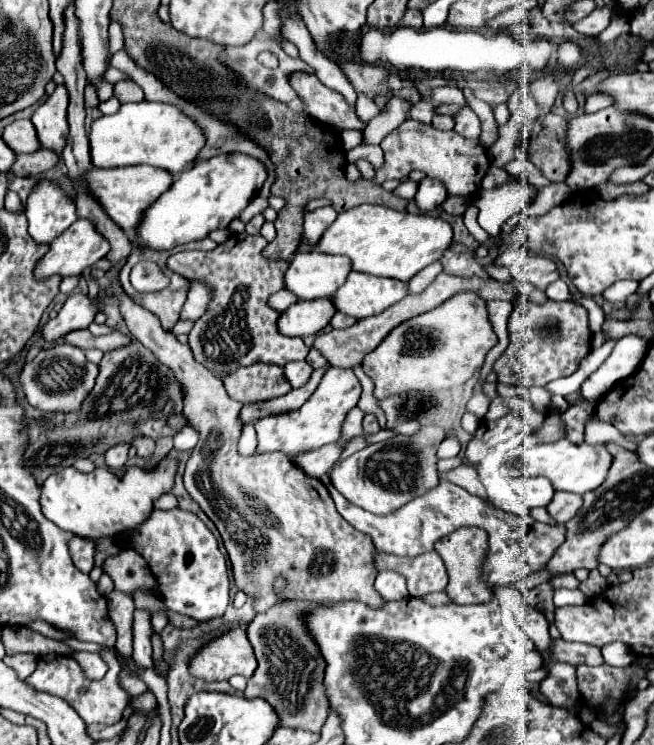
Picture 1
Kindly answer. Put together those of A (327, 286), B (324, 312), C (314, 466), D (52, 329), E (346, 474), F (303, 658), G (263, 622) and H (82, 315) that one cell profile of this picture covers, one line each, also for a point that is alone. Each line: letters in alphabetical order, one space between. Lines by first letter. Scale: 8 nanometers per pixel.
A
B
C
D H
E
F G

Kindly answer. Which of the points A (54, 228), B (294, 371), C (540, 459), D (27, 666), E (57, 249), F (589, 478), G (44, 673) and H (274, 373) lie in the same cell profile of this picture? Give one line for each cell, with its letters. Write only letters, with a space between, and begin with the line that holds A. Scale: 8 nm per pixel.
A
B
C F
D
E
G
H

